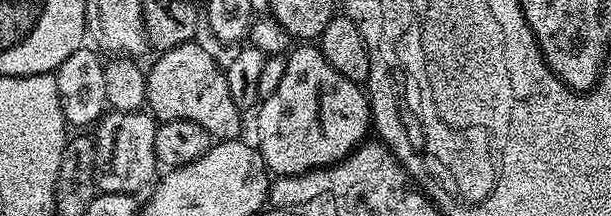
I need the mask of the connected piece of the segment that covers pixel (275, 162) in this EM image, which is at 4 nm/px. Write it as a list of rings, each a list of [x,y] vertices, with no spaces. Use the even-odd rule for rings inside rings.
[[[305,42],[294,47],[285,56],[285,69],[275,94],[264,97],[256,109],[257,140],[265,167],[274,177],[298,176],[304,172],[312,172],[314,168],[328,168],[350,156],[359,145],[365,143],[371,132],[369,118],[369,98],[364,87],[351,78],[343,78],[327,58],[323,58],[320,47]]]

